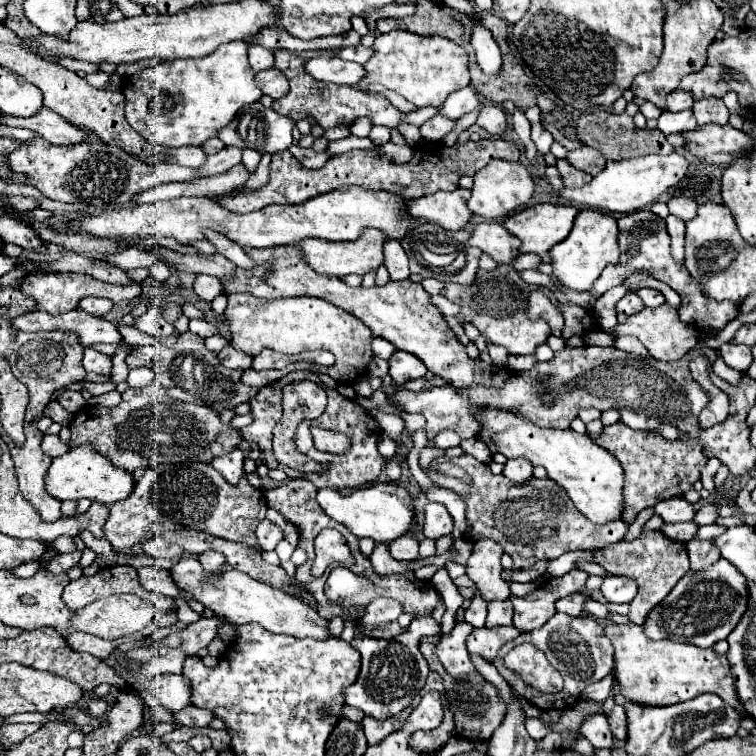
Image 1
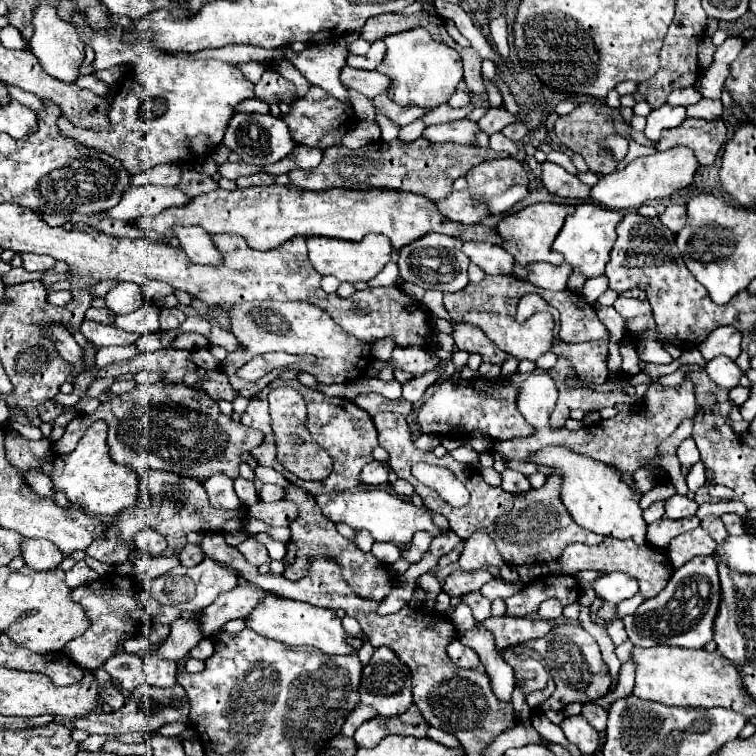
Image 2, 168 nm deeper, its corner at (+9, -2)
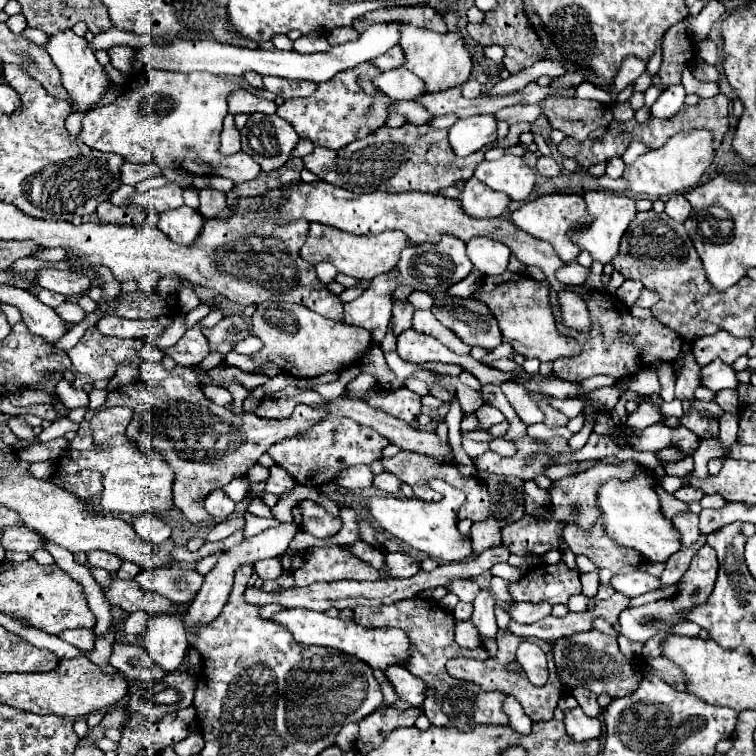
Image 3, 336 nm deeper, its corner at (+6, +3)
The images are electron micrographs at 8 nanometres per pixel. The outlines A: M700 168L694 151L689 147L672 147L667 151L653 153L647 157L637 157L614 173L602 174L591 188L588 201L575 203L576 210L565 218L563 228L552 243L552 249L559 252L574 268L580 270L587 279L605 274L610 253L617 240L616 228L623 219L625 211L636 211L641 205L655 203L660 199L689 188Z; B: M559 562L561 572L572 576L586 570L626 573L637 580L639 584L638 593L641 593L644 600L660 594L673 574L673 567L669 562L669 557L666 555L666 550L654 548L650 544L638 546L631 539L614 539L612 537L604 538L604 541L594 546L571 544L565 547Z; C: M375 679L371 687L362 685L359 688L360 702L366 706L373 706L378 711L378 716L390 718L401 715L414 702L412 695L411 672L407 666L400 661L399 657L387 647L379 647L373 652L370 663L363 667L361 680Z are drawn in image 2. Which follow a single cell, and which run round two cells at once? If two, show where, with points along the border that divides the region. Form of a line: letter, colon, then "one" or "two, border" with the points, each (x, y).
A: two, border (588, 201), (610, 209), (622, 209), (624, 211)
B: one
C: one

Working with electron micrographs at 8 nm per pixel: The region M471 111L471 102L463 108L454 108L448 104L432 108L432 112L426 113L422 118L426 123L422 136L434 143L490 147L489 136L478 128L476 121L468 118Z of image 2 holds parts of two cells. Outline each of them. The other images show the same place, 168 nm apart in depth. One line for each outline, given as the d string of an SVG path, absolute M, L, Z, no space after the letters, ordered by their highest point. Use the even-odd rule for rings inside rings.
M471 102L463 108L454 108L448 104L444 104L432 108L432 112L426 113L423 116L422 121L426 123L426 126L447 124L452 121L468 118L471 111L473 111L473 105Z
M463 118L447 124L426 126L423 137L434 143L455 143L471 147L490 147L489 136L478 128L476 121Z

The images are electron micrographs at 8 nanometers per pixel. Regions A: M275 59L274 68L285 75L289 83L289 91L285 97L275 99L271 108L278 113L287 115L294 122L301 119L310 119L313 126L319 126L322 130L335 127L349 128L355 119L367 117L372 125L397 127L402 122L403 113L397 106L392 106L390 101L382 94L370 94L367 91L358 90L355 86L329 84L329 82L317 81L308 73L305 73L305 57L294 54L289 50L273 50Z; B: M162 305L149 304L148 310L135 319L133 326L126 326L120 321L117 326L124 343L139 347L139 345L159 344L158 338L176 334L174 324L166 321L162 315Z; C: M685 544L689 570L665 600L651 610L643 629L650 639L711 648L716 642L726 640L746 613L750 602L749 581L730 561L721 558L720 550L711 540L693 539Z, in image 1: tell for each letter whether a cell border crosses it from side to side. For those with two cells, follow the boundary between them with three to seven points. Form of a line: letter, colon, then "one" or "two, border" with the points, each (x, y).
A: one
B: two, border (132, 326), (147, 332), (157, 339)
C: two, border (721, 558), (700, 570), (689, 570)

